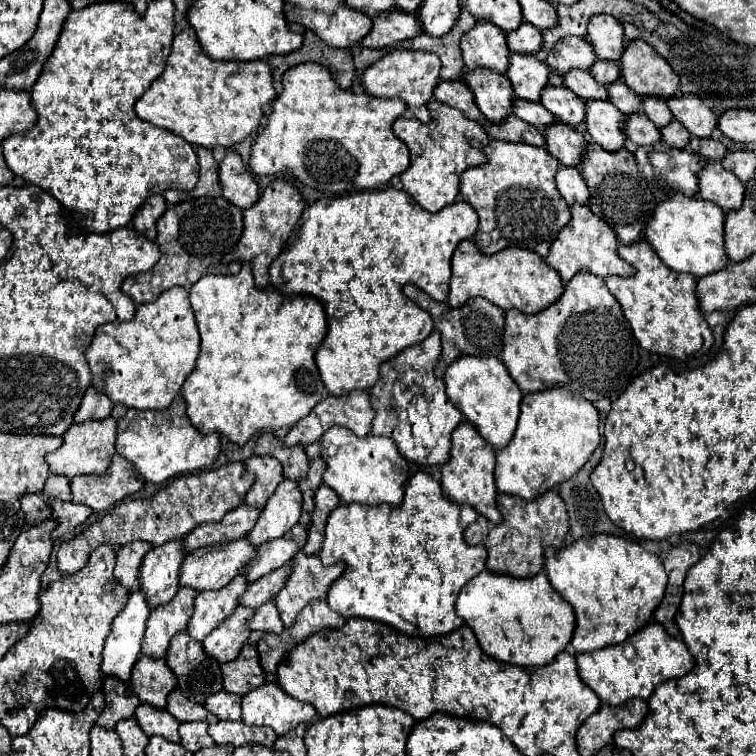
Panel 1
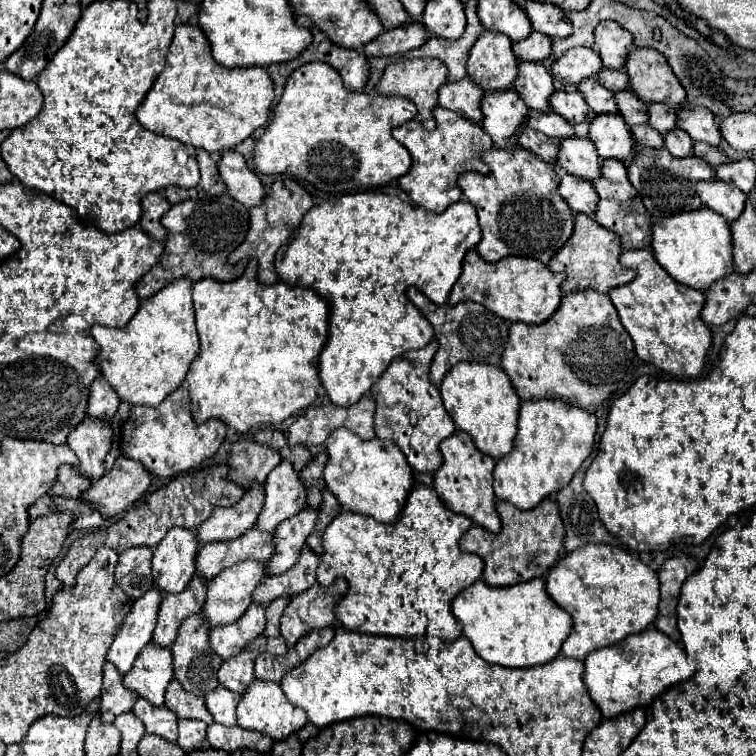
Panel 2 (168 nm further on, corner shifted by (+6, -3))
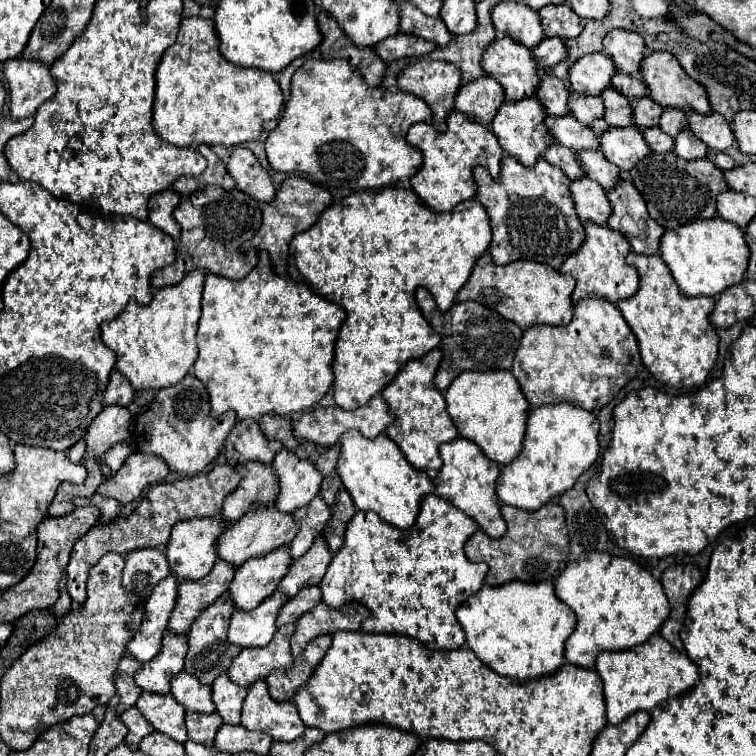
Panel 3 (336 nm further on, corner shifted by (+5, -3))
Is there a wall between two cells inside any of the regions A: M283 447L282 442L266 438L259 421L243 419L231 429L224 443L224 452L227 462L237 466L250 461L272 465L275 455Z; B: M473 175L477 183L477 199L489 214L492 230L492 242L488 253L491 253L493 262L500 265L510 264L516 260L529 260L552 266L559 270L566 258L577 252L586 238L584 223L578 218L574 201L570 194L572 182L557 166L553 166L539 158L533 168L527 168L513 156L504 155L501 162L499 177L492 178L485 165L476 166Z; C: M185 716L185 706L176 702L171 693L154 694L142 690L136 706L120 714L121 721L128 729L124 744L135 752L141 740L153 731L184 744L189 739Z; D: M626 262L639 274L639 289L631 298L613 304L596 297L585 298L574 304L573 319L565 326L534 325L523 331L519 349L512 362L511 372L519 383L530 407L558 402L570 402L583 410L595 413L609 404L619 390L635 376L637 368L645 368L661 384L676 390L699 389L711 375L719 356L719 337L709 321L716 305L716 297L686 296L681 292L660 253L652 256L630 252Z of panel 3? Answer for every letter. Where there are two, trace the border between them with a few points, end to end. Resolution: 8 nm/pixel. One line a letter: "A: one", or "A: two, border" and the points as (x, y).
A: one
B: one
C: two, border (136, 706), (145, 718), (155, 730)
D: two, border (616, 304), (616, 307), (636, 338), (642, 365)

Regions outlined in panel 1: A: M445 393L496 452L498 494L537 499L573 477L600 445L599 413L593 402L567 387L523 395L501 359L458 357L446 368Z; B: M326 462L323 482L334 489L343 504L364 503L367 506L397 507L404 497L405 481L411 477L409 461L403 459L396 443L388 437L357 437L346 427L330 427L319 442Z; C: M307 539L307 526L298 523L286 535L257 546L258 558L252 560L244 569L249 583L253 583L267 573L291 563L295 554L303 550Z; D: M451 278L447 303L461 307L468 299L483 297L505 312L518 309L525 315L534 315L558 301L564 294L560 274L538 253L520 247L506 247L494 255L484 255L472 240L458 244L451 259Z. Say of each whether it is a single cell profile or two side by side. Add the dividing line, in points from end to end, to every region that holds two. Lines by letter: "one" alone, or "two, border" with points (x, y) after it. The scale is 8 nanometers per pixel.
A: two, border (523, 395), (519, 404), (519, 415), (512, 438), (496, 452)
B: one
C: one
D: one

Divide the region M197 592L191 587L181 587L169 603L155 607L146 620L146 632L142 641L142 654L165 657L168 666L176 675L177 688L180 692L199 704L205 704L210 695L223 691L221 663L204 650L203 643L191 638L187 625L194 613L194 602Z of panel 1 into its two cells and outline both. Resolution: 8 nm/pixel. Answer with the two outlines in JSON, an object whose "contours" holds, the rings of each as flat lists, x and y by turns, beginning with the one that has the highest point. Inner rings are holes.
{"contours":[[[181,587,169,603,155,607,146,620,146,632,142,641,142,654,165,657,170,642,187,625,194,613,197,592,191,587]],[[187,630,178,632,172,638,165,659,167,659,168,666,176,675,177,688,180,688,180,692,190,701,205,704,210,695,223,691,221,663,208,655,204,650,203,643,191,638]]]}

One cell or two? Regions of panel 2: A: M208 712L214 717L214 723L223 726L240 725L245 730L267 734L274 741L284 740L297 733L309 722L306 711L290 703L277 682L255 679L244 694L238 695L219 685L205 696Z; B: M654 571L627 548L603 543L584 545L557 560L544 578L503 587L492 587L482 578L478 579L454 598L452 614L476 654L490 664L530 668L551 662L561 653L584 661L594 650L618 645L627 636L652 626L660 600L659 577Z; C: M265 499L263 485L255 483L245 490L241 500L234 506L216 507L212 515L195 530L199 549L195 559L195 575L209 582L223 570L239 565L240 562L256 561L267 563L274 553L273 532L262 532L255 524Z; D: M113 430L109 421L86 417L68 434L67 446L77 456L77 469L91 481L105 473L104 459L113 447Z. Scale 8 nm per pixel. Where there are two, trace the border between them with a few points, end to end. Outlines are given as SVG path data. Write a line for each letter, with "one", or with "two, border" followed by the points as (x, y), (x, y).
A: two, border (241, 695), (236, 705), (237, 724)
B: two, border (544, 578), (545, 591), (569, 615), (572, 621), (571, 629), (561, 643), (561, 652)
C: two, border (254, 527), (252, 526), (233, 539), (212, 541), (203, 543), (200, 546)
D: one

